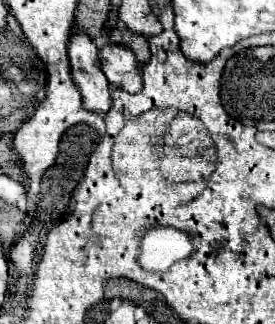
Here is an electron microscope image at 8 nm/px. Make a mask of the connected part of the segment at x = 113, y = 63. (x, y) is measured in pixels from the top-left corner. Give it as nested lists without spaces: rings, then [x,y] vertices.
[[[110,44],[98,52],[98,58],[110,84],[134,94],[142,90],[140,64],[128,46]]]

